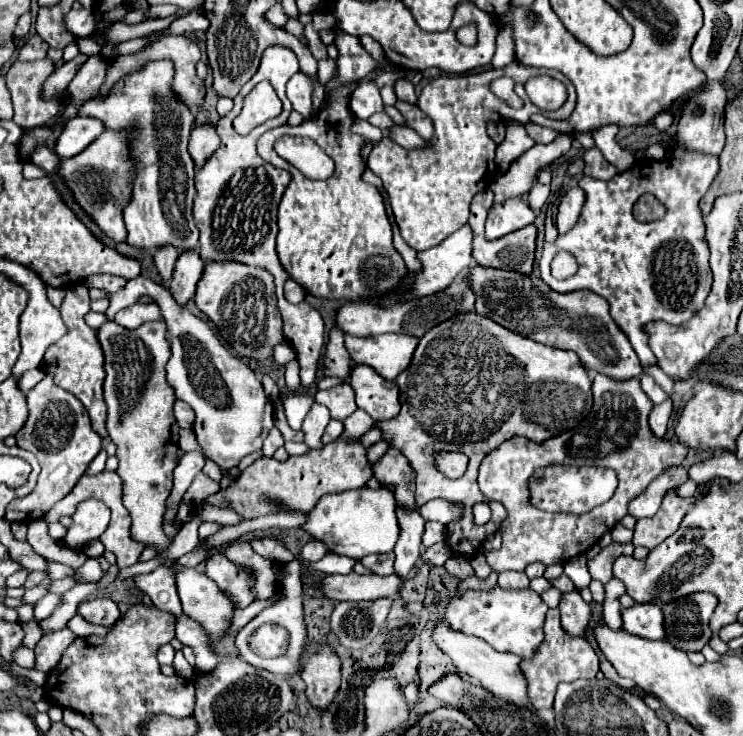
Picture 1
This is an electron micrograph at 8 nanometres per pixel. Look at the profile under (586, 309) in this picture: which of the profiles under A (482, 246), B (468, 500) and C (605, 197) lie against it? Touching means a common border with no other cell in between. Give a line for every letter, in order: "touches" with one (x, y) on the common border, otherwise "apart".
A: touches (501, 268)
B: touches (534, 339)
C: touches (609, 314)

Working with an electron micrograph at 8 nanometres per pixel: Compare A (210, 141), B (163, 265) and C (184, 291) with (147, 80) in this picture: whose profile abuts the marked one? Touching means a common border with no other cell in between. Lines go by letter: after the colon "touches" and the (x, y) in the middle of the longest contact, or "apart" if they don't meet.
A: touches (188, 150)
B: touches (168, 246)
C: touches (188, 251)

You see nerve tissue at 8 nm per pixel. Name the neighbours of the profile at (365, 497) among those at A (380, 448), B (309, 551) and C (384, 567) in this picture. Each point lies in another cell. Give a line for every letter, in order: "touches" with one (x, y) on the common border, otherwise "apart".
A: apart
B: touches (320, 542)
C: touches (376, 554)

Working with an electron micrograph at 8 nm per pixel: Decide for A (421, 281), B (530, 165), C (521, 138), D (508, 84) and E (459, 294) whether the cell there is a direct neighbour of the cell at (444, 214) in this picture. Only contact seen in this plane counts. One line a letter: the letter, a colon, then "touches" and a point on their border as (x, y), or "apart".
A: touches (443, 239)
B: touches (493, 180)
C: touches (494, 160)
D: touches (514, 92)
E: apart

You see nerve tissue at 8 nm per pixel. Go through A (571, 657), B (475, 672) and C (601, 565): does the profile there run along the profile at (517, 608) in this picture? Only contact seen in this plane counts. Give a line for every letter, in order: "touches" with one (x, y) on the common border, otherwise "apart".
A: touches (542, 638)
B: touches (479, 637)
C: apart

